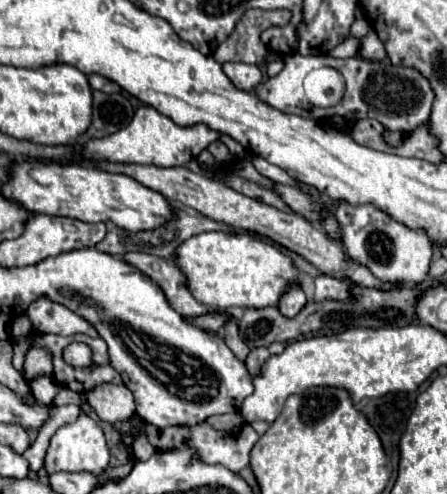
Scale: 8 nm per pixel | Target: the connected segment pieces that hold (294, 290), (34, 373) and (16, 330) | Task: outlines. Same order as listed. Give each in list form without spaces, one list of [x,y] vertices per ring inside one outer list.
[[[292,283],[286,287],[284,295],[278,301],[278,309],[286,315],[286,317],[294,317],[296,313],[300,313],[300,309],[306,305],[306,295],[300,289],[298,283]]]
[[[28,349],[28,353],[24,355],[24,365],[20,373],[26,381],[32,381],[42,375],[50,375],[52,363],[48,361],[48,353],[44,353],[44,349]]]
[[[18,315],[18,317],[12,321],[12,329],[10,329],[10,333],[12,333],[12,339],[24,337],[24,335],[28,335],[30,331],[32,331],[32,325],[30,325],[28,317],[24,317],[24,315]]]

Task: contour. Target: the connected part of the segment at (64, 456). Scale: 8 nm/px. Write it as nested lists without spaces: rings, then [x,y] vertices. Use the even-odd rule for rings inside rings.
[[[82,413],[76,423],[64,425],[54,433],[54,437],[50,439],[44,467],[48,473],[58,473],[58,471],[80,473],[80,471],[86,471],[92,475],[100,475],[108,467],[108,459],[110,459],[110,453],[108,453],[108,445],[106,445],[102,429],[86,413]]]

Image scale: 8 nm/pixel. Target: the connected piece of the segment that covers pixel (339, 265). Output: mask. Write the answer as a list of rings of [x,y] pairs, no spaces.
[[[92,161],[92,165],[100,167],[104,171],[110,171],[110,173],[130,175],[132,179],[140,181],[142,185],[162,193],[170,201],[194,207],[202,215],[206,215],[206,217],[210,217],[214,221],[222,221],[222,223],[232,225],[236,229],[268,237],[274,243],[278,243],[278,245],[282,245],[282,247],[302,255],[306,261],[310,261],[322,273],[350,279],[350,281],[354,281],[356,285],[362,285],[362,287],[376,287],[376,289],[394,289],[394,287],[398,287],[398,285],[380,285],[380,281],[376,281],[376,277],[372,277],[372,273],[368,273],[368,269],[360,269],[360,265],[356,265],[346,255],[346,251],[344,251],[344,247],[340,243],[332,241],[320,227],[316,227],[314,223],[306,221],[302,215],[298,215],[298,213],[284,213],[284,211],[274,209],[274,207],[270,207],[270,205],[266,205],[262,201],[250,199],[250,197],[230,189],[228,185],[224,185],[224,183],[220,183],[220,181],[216,181],[212,177],[198,175],[198,173],[186,169],[186,167],[164,169],[164,167],[154,167],[154,165],[118,165],[118,163],[104,163],[104,161],[102,163],[98,163],[98,161],[94,163]]]

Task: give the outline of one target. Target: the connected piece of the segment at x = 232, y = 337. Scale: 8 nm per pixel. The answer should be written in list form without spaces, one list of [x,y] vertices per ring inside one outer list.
[[[232,317],[226,325],[224,325],[224,341],[226,341],[226,345],[232,349],[232,353],[240,359],[240,361],[244,361],[246,359],[246,355],[248,355],[248,347],[244,345],[244,341],[238,337],[238,317]]]

